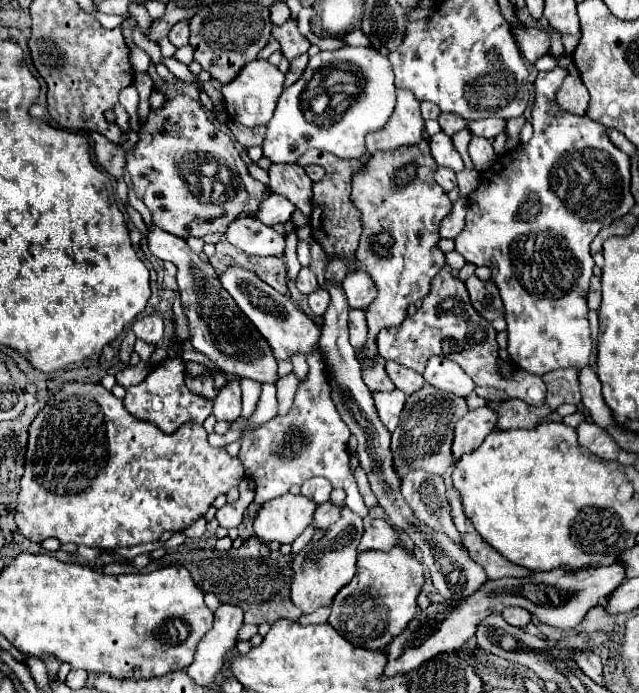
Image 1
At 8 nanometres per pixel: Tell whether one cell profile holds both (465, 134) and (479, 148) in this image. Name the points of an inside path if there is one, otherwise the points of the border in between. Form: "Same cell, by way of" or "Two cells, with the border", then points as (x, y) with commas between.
Two cells, with the border (473, 135), (470, 145), (468, 145), (468, 155), (470, 155), (476, 170)

